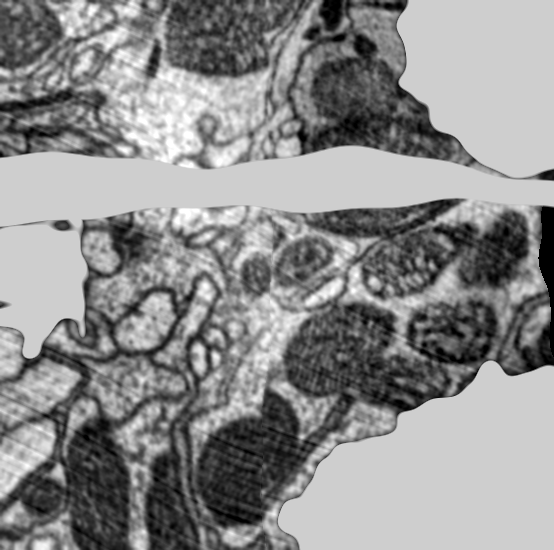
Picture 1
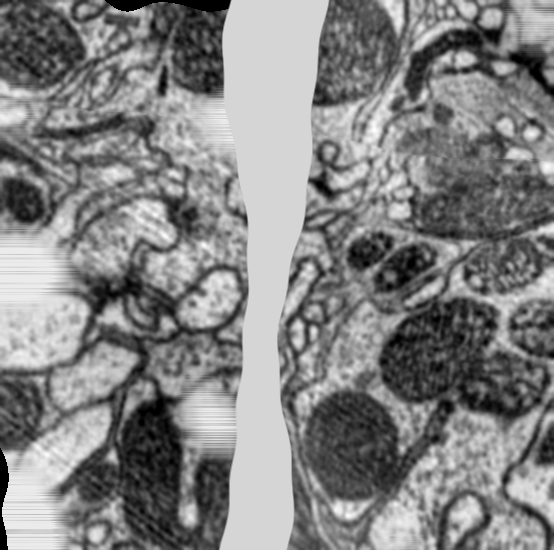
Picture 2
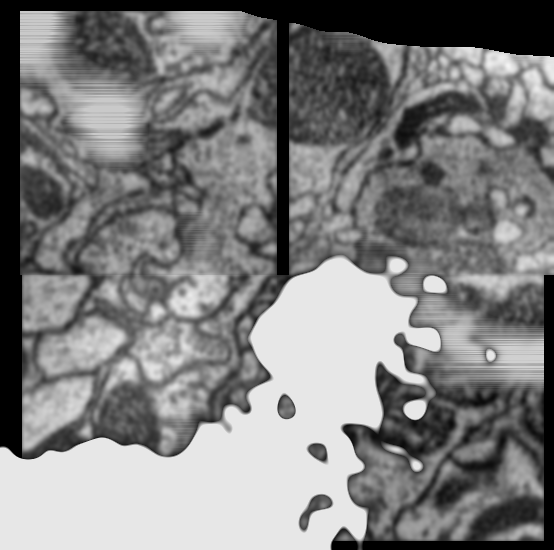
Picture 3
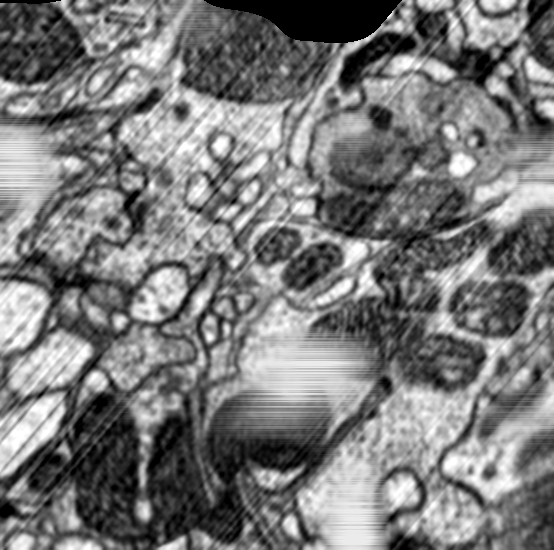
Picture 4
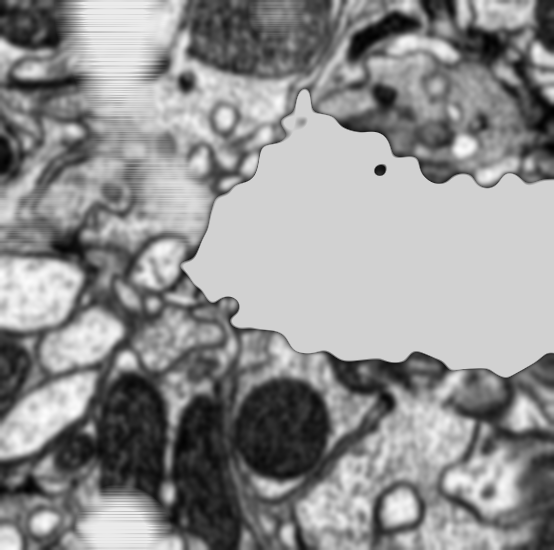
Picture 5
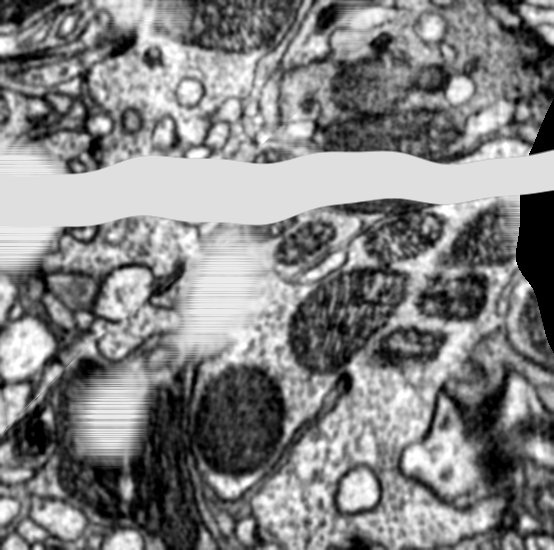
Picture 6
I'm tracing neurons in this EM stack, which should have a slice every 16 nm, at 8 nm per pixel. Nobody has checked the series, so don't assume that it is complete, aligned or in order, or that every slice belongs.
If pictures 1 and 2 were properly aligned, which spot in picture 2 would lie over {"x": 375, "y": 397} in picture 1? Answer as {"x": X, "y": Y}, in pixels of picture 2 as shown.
{"x": 474, "y": 401}

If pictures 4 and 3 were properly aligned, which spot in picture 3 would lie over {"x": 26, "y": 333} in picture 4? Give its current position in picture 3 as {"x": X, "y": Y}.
{"x": 63, "y": 312}

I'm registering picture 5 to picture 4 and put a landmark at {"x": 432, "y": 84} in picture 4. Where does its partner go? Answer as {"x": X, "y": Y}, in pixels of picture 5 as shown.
{"x": 438, "y": 65}

